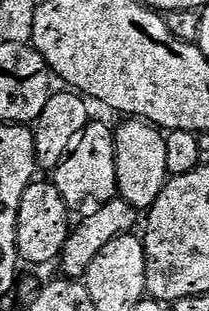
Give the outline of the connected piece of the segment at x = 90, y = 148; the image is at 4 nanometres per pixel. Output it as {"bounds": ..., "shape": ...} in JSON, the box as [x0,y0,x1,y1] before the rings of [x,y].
{"bounds":[52,119,118,207],"shape":[[[97,119],[90,120],[89,126],[77,136],[66,157],[52,170],[53,186],[63,195],[63,199],[70,207],[77,205],[93,207],[98,203],[114,200],[118,196],[117,169],[114,166],[116,154],[117,138],[114,130],[108,129]]]}

